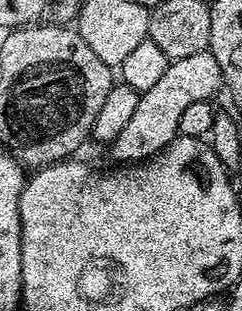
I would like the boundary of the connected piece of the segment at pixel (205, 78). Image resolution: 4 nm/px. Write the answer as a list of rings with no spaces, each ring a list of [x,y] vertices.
[[[209,50],[200,54],[191,54],[188,58],[171,60],[168,70],[152,86],[152,90],[141,93],[136,106],[136,114],[132,114],[128,126],[116,134],[116,138],[109,145],[108,151],[118,162],[145,162],[158,152],[164,151],[179,135],[180,118],[192,102],[213,101],[214,95],[223,91],[222,71],[216,58]]]

